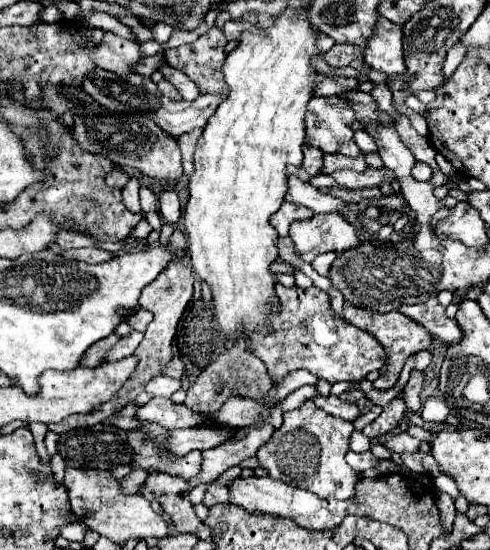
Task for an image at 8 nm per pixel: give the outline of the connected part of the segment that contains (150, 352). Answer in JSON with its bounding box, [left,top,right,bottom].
[47,259,195,433]

